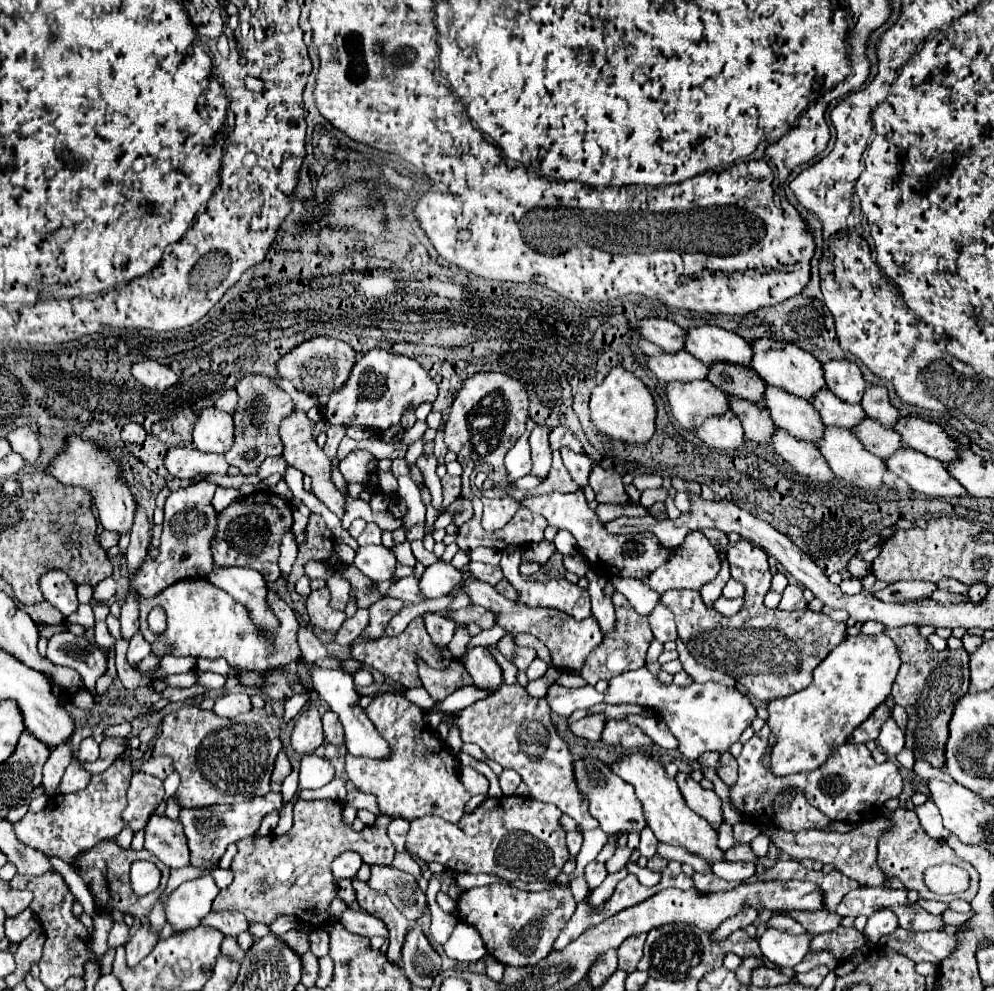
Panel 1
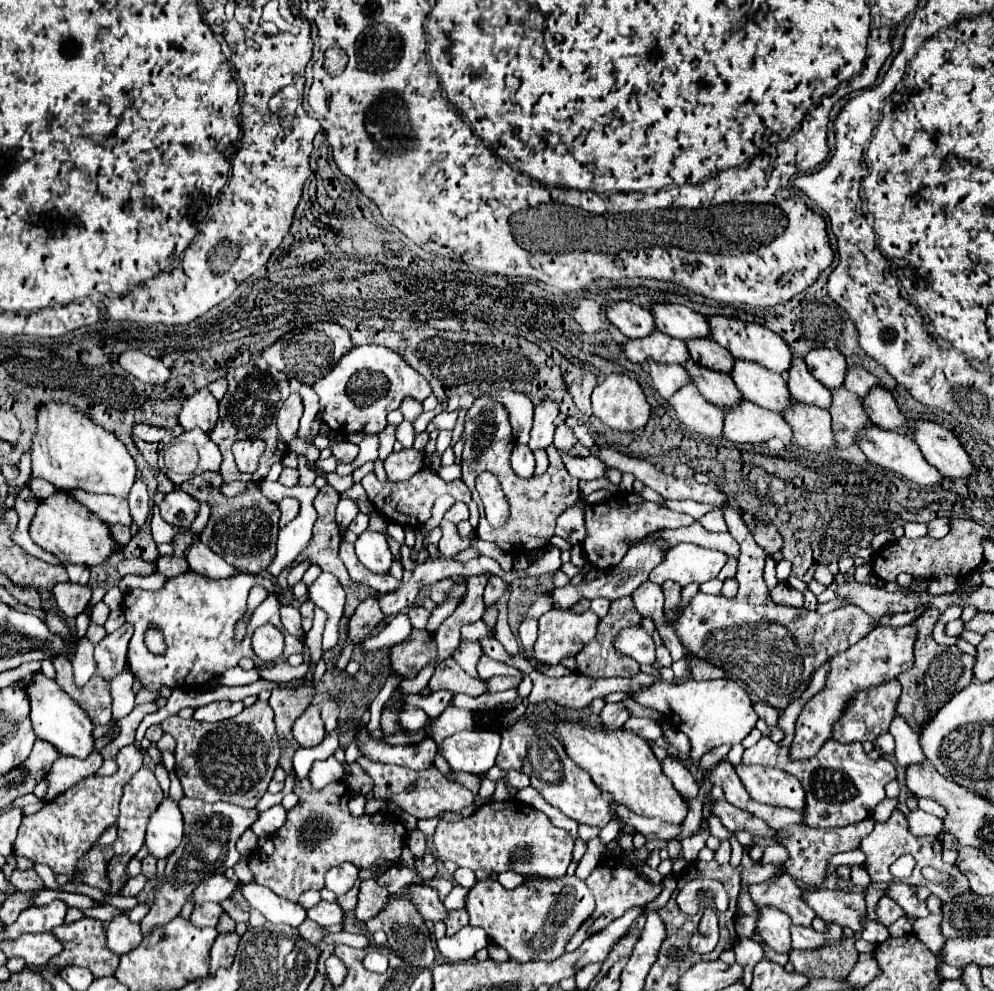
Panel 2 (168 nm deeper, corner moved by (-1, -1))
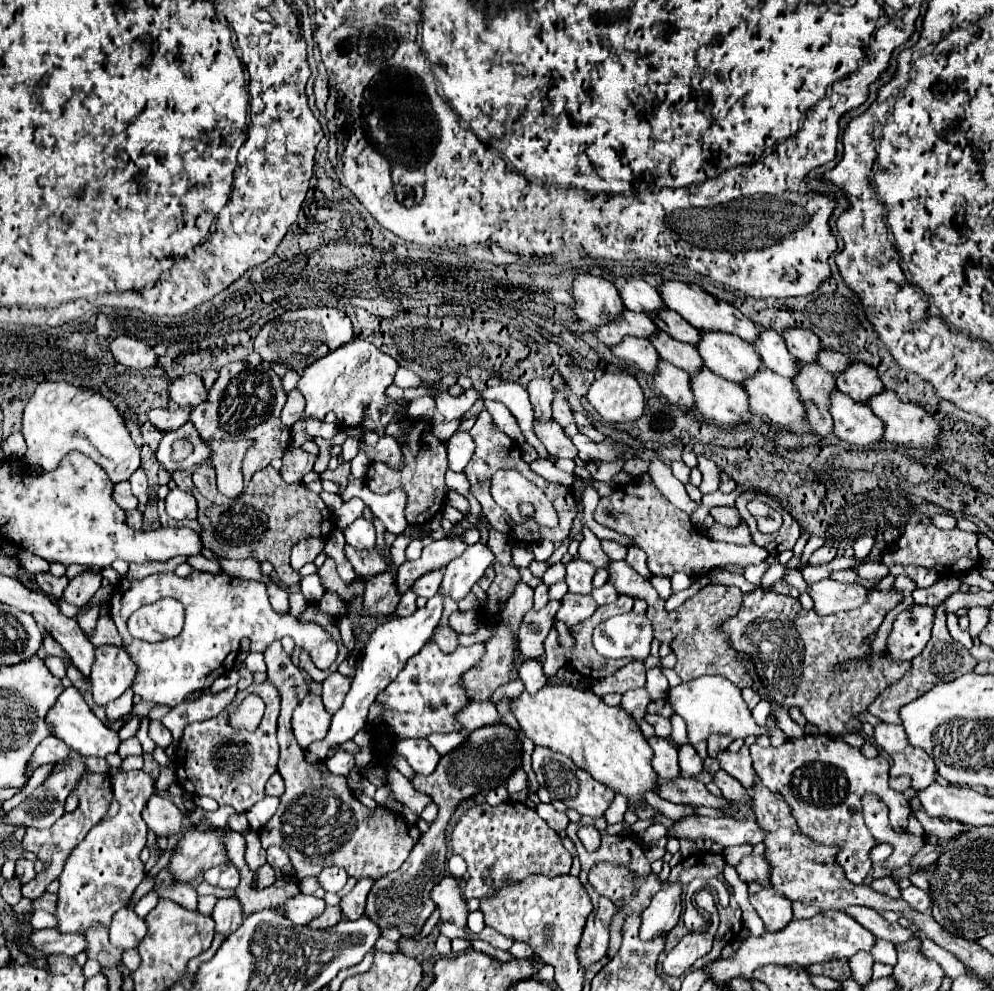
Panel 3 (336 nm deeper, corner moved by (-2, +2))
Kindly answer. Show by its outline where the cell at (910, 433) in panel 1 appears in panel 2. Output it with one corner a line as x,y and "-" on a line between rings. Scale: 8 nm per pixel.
885,387
871,389
871,393
863,399
863,407
871,421
881,425
881,429
895,429
895,433
909,435
909,421
897,407
893,395

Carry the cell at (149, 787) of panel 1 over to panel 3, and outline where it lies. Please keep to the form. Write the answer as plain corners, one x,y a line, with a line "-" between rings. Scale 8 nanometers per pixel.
132,770
132,772
118,772
118,774
110,774
110,784
112,784
112,792
114,798
120,802
120,812
112,818
102,818
88,834
86,838
70,852
70,856
66,858
64,870
58,876
60,882
60,890
58,890
58,910
56,910
56,930
66,934
66,932
86,932
94,926
106,926
110,928
112,916
120,910
130,906
132,894
138,888
138,884
144,880
146,872
144,872
144,862
140,860
140,852
146,846
146,832
148,826
142,820
140,812
146,806
148,798
154,792
154,780
142,772
142,770

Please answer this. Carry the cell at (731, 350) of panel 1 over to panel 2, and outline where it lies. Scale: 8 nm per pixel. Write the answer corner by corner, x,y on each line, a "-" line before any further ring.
653,305
651,311
653,311
655,325
659,327
659,331
663,331
671,337
677,337
681,341
691,341
691,339
697,339
697,337
713,339
707,317
691,311
689,307
683,307
683,305

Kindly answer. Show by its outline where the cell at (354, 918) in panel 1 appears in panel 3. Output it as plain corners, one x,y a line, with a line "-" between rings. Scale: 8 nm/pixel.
296,894
294,898
288,898
284,904
280,904
278,908
296,926
306,926
310,920
314,920
318,914
322,914
326,904
324,904
324,900
318,900
314,896

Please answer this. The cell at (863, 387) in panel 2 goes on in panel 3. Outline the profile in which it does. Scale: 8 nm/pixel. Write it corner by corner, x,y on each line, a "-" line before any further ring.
824,348
822,354
818,354
818,364
824,366
826,370
830,370
832,374
838,374
838,372
842,372
850,364
850,360
842,352

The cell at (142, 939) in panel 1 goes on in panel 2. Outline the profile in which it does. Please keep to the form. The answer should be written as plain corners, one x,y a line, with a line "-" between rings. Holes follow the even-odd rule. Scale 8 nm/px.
183,797
179,801
179,809
185,819
185,835
177,851
167,859
165,883
155,895
155,903
151,905
149,913
141,921
141,931
145,937
153,931
155,925
167,925
173,917
177,917
187,897
201,881
213,877
215,873
223,873
225,869
241,861
241,855
235,853
235,843
259,817
257,809
243,809
231,803
205,803
189,797
-
197,853
201,853
201,857
197,857

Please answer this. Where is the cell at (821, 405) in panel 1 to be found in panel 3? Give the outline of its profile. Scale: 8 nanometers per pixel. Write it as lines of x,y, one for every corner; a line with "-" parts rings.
760,328
758,342
752,342
752,346
758,352
764,366
786,378
796,376
796,358
788,352
784,338
778,332

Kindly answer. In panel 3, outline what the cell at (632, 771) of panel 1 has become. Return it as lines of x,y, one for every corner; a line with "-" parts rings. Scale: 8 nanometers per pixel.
546,684
534,696
524,690
518,698
510,700
510,710
536,746
566,754
598,782
626,794
632,804
640,806
644,802
644,792
656,790
658,774
650,768
652,748
642,736
636,720
626,714
622,706
608,706
590,688

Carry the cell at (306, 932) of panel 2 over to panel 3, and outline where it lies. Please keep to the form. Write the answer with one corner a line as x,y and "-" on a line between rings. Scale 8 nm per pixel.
328,906
328,908
326,908
318,918
314,918
308,926
310,926
310,928
320,928
320,930
324,930
324,928
336,926
340,920
342,920
340,908
338,908
338,906

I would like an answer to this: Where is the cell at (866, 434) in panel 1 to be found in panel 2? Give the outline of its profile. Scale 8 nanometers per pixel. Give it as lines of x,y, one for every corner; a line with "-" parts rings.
847,389
833,391
833,405
829,413
833,417
835,439
841,447
857,445
857,429
861,429
861,425
873,425
865,409
861,409
861,399
853,397

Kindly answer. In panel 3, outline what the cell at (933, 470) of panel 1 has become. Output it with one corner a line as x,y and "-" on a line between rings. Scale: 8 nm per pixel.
840,390
830,394
830,416
834,420
834,434
858,448
874,448
882,442
884,424
872,414
864,402
846,398

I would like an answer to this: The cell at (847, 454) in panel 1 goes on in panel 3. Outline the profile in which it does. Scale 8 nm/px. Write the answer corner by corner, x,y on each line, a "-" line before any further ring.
760,366
760,370
740,382
740,386
746,390
748,404
754,414
766,416
774,424
788,428
804,418
804,406
788,378
782,378
772,370

